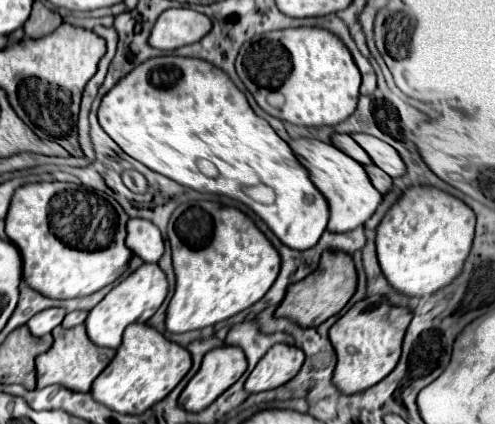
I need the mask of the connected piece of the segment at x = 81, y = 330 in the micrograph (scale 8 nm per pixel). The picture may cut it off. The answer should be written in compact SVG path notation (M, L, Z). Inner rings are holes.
M85 324L75 326L75 328L57 326L57 330L53 330L53 338L55 338L55 342L53 342L51 350L37 356L37 388L59 384L59 386L65 386L75 392L89 392L93 380L113 360L115 350L93 344L85 332Z

